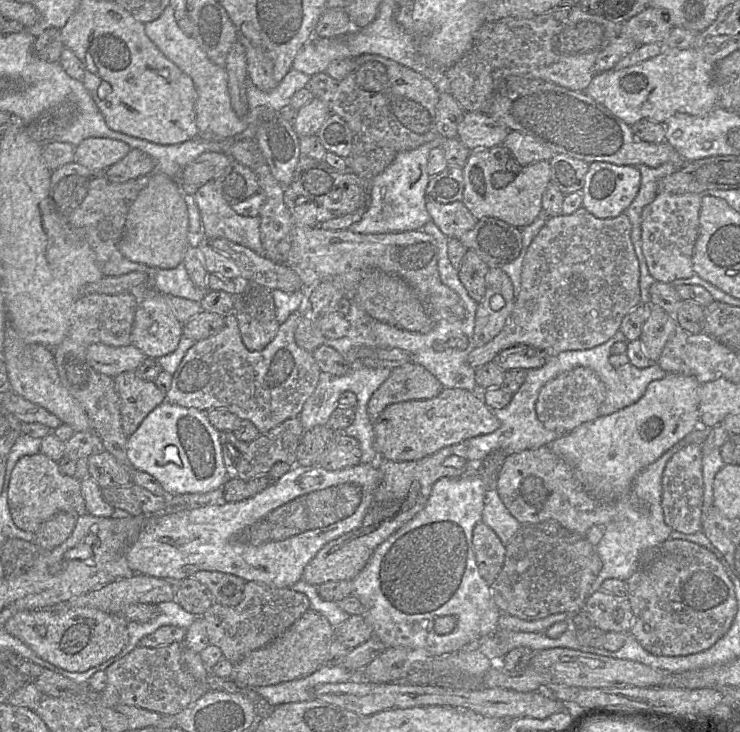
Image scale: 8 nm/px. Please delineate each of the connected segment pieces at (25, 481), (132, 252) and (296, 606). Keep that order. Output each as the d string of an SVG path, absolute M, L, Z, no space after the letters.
M40 452L21 457L12 471L8 489L8 507L14 524L21 530L35 533L41 523L57 513L86 514L80 482L63 475L57 462Z
M155 172L149 184L140 191L131 205L119 249L121 254L137 263L157 269L173 269L183 263L193 239L189 233L189 214L179 183L164 173Z
M249 581L245 584L243 598L238 605L214 603L201 617L205 621L210 644L220 648L223 658L234 664L250 652L276 640L309 609L310 602L302 593Z

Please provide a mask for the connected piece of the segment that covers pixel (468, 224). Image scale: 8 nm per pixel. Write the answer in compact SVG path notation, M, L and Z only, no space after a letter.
M426 200L426 210L437 227L447 237L459 239L464 233L474 228L476 219L461 201L441 204Z

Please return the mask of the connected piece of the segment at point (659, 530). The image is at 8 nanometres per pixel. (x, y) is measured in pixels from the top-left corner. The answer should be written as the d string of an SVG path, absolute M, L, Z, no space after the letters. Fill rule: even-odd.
M698 426L694 431L667 450L655 462L644 468L636 476L631 491L616 501L616 515L605 526L602 539L596 546L602 561L602 568L590 588L590 594L599 591L606 579L626 581L638 569L638 558L642 553L660 545L667 539L672 529L665 523L661 506L662 475L667 462L681 448L689 444L702 445L708 437L710 428Z

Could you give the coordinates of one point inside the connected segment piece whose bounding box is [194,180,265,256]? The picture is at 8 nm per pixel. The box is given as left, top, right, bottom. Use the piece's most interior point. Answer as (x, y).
(219, 220)

